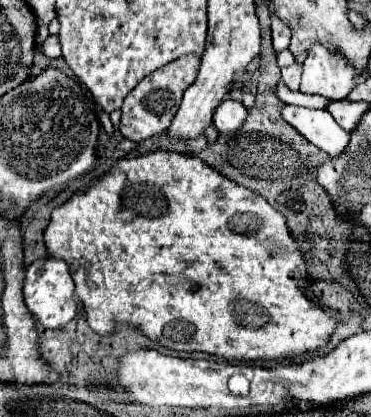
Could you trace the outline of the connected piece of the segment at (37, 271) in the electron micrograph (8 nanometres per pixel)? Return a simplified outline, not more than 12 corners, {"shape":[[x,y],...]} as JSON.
{"shape":[[35,260],[23,280],[29,312],[45,328],[77,316],[71,270]]}

